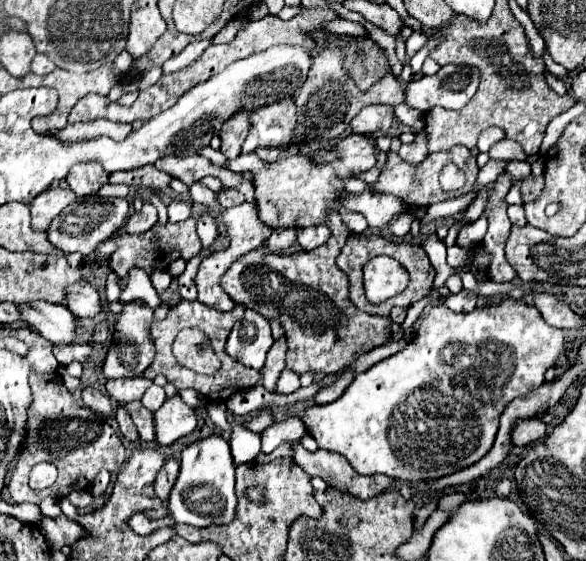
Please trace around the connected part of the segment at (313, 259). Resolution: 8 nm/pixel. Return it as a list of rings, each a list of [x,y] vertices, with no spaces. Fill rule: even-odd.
[[[330,213],[326,225],[332,229],[326,245],[290,255],[278,255],[266,247],[254,249],[236,259],[220,281],[234,303],[246,305],[266,319],[278,319],[282,323],[288,339],[286,369],[296,375],[314,371],[316,381],[330,373],[338,373],[350,365],[356,355],[384,345],[392,335],[388,329],[392,323],[390,319],[368,315],[350,301],[348,277],[336,265],[336,257],[342,251],[350,229],[346,229],[338,213]]]

